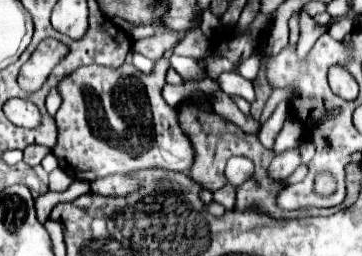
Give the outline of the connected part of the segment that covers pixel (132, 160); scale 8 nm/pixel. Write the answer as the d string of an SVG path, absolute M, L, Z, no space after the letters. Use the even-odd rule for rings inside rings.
M168 57L156 61L150 73L142 73L132 63L124 63L118 69L86 65L58 83L62 105L54 117L58 141L52 153L72 179L96 181L106 175L152 167L190 171L194 161L192 143L178 125L176 109L160 93L168 67Z

